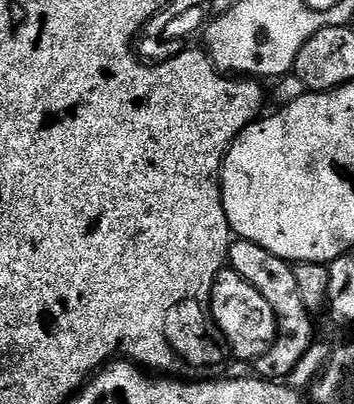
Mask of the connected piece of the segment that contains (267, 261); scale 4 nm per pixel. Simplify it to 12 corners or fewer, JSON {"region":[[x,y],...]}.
{"region":[[244,240],[228,265],[277,317],[257,359],[265,380],[288,379],[315,341],[294,267]]}

